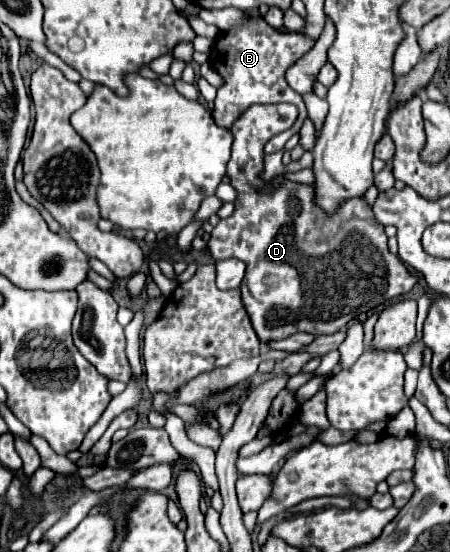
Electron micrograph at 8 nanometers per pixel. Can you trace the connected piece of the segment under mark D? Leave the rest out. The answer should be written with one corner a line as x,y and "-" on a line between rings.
293,104
249,106
233,122
231,134
235,140
231,160
227,164
227,176
231,186
237,190
235,212
229,218
219,220
207,242
207,250
215,262
237,258
247,264
247,272
239,290
261,344
267,340
281,340
295,332
309,332
313,336
339,332
359,314
403,296
415,286
415,278
409,274
405,264
389,252
385,228
383,224
377,224
373,208
365,198
345,200
345,204
341,204
333,216
325,216
325,212
317,212
317,204
313,204
313,186
287,180
285,176
275,176
271,180
261,178
263,146
273,134
283,132
283,128
289,128
293,122

